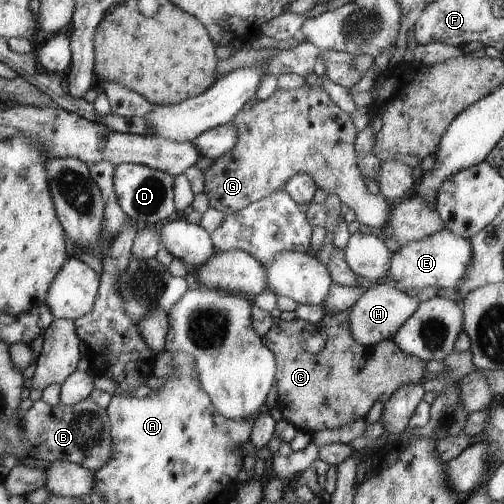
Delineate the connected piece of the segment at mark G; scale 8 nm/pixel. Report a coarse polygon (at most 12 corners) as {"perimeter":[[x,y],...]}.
{"perimeter":[[322,86],[254,96],[203,170],[225,215],[297,174],[356,220],[392,204],[356,168],[356,128]]}

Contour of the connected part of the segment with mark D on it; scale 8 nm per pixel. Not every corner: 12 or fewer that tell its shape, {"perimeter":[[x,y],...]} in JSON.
{"perimeter":[[122,163],[113,187],[120,208],[139,226],[174,214],[175,177]]}

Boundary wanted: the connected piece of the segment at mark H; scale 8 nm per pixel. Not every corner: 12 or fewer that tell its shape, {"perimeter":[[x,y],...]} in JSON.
{"perimeter":[[380,283],[349,308],[364,346],[392,339],[421,302]]}

